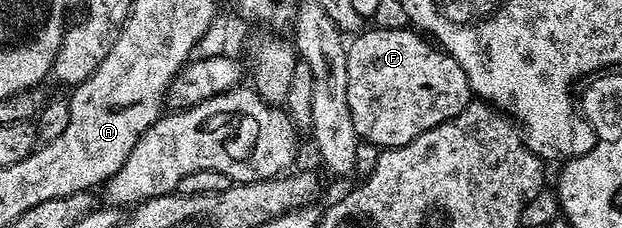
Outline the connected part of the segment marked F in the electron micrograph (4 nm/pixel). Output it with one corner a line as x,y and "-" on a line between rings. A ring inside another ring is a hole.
364,30
350,40
347,55
348,103
352,123
360,140
375,143
380,149
404,147
421,133
457,117
472,102
473,92
461,65
457,65
455,58
424,38
418,30

